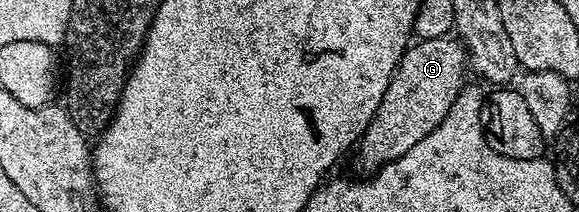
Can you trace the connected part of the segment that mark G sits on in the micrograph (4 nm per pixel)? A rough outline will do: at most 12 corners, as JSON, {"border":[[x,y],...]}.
{"border":[[442,36],[408,47],[359,139],[374,173],[433,134],[465,86]]}

